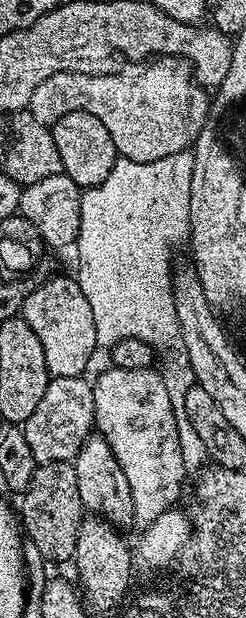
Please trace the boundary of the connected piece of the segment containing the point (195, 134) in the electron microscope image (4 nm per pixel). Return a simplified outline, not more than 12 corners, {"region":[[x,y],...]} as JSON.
{"region":[[182,59],[144,73],[54,73],[29,112],[105,123],[137,163],[186,153],[211,112]]}

